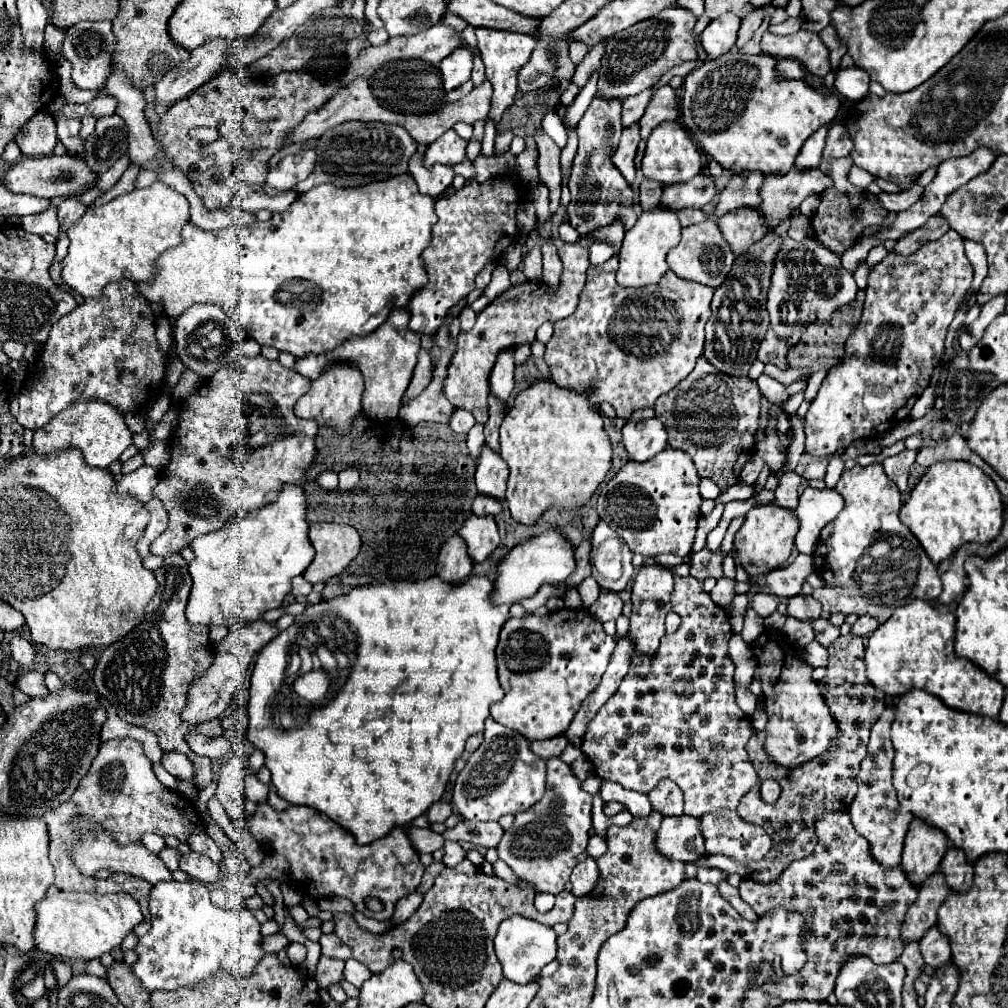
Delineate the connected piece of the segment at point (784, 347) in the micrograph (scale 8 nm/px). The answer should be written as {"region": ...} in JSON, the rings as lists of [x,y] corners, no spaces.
{"region":[[[771,329],[765,333],[761,345],[759,345],[759,351],[757,351],[757,359],[761,363],[773,363],[777,365],[781,371],[789,369],[789,363],[787,363],[787,351],[795,345],[801,343],[801,337],[803,337],[805,329],[801,331],[795,331],[789,339],[781,339],[777,337]]]}

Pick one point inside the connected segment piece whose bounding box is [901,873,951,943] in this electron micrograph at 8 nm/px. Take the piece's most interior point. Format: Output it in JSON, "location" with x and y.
{"location":[922,914]}

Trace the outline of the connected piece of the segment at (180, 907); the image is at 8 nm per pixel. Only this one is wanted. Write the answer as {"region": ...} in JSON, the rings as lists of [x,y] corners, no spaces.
{"region":[[[161,881],[153,887],[151,899],[149,899],[149,911],[151,911],[151,929],[139,937],[139,943],[135,947],[135,953],[139,955],[139,961],[133,965],[135,975],[141,979],[143,987],[153,993],[157,989],[173,991],[177,987],[189,987],[205,977],[213,975],[217,969],[225,969],[229,973],[247,975],[255,969],[255,965],[261,961],[265,951],[261,949],[261,925],[253,917],[249,909],[217,909],[209,901],[209,891],[199,881]]]}

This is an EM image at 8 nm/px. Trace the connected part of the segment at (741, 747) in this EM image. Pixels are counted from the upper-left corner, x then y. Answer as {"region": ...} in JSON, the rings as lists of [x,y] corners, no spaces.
{"region":[[[675,575],[675,589],[671,593],[673,611],[681,617],[681,627],[673,635],[661,639],[659,651],[653,657],[651,673],[647,677],[625,675],[619,691],[601,707],[589,723],[581,751],[593,765],[593,773],[601,779],[615,781],[625,789],[649,793],[661,779],[675,781],[685,797],[685,815],[701,817],[713,809],[735,809],[745,793],[760,785],[766,803],[774,803],[781,792],[775,780],[760,783],[753,765],[747,761],[745,745],[753,735],[751,717],[745,715],[735,701],[733,661],[729,657],[727,641],[731,639],[731,623],[723,607],[717,607],[709,593],[701,589],[701,581],[693,577]]]}

